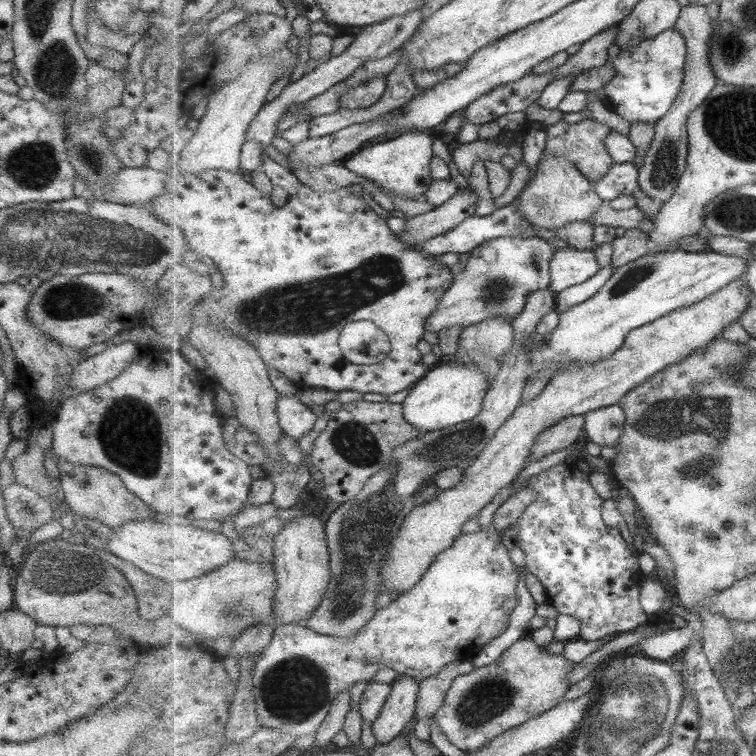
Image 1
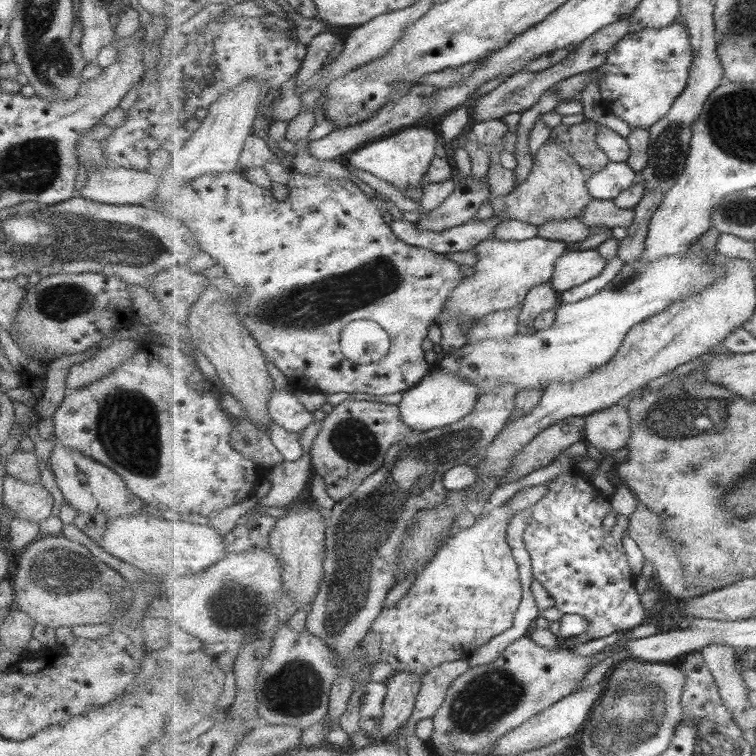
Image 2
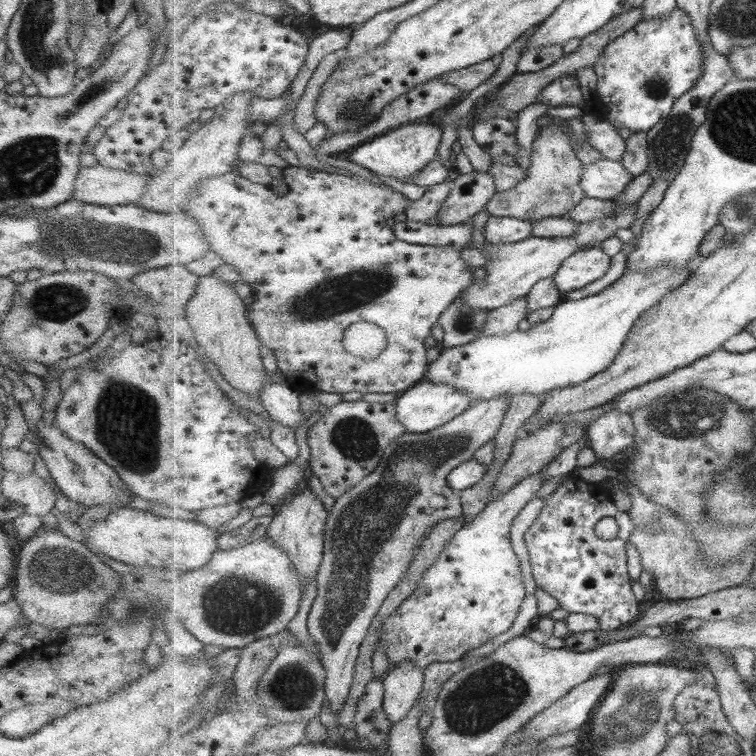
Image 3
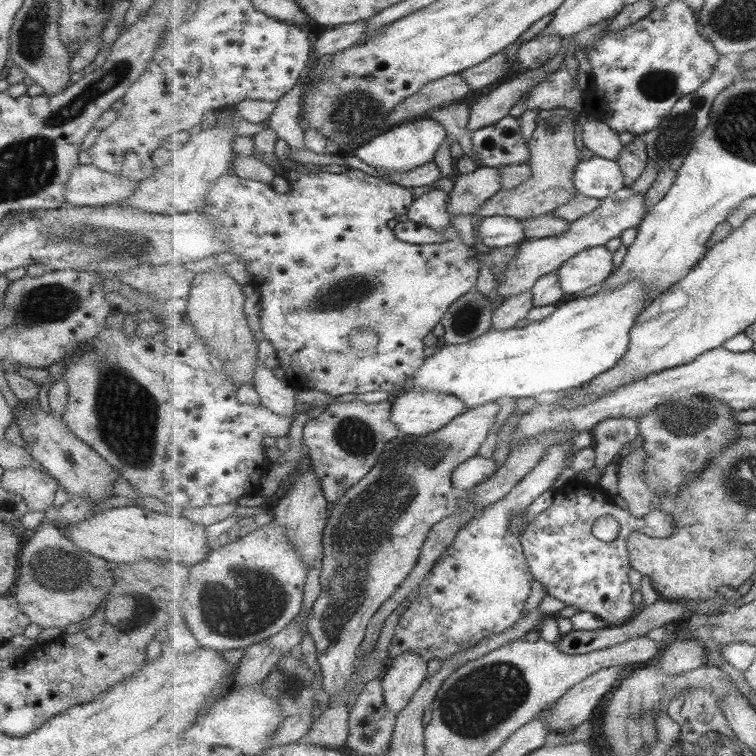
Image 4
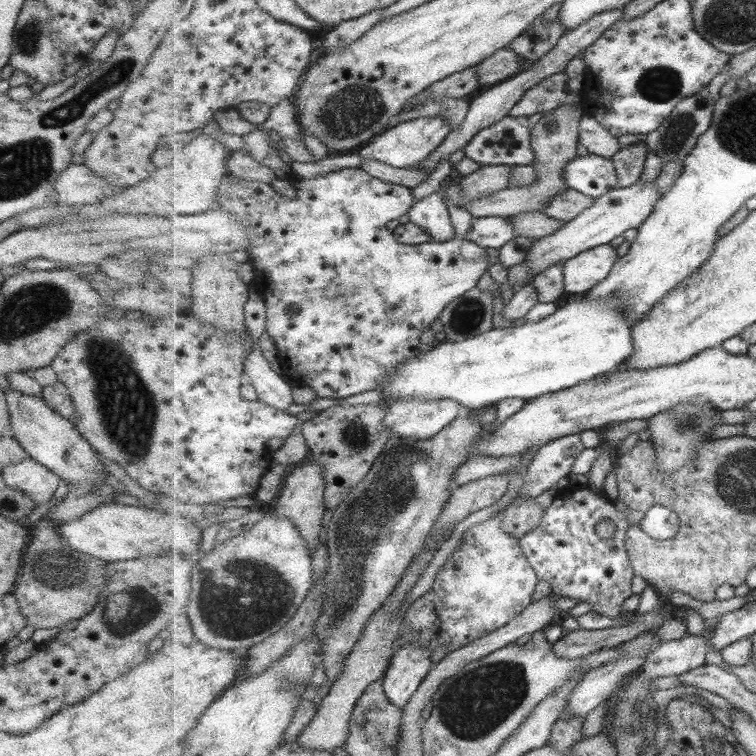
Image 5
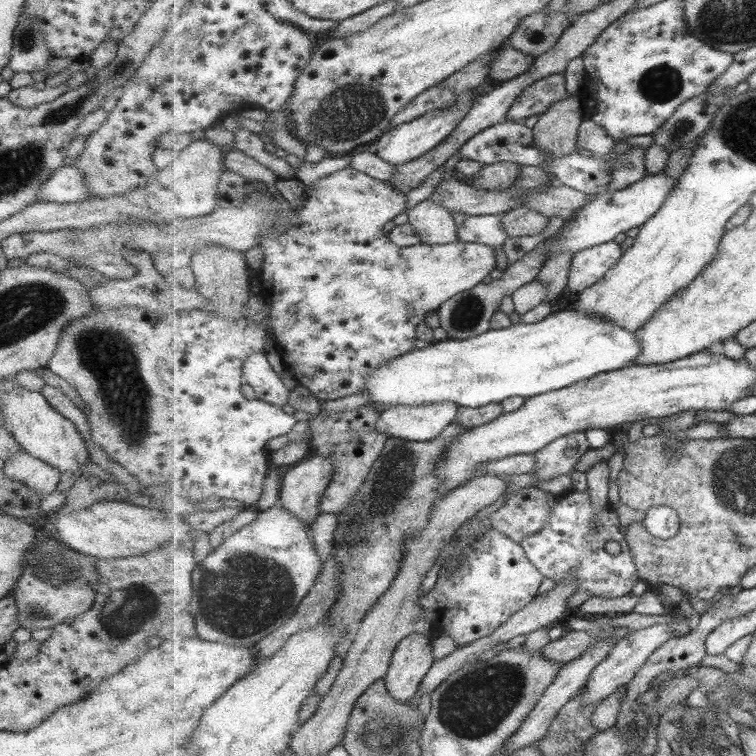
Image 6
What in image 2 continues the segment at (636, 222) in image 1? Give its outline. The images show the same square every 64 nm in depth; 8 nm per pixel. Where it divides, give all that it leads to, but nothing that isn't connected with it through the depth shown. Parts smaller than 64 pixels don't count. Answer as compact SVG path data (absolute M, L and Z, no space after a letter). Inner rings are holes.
M595 199L586 205L579 220L587 227L623 228L628 230L635 221L635 209L619 208L614 200Z

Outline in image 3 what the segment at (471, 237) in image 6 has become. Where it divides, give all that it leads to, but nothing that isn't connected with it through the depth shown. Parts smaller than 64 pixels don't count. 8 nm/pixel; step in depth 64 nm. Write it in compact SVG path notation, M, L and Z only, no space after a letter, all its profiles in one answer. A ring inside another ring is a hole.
M491 216L485 226L484 237L486 242L493 246L515 244L532 237L533 225L530 221L510 217Z

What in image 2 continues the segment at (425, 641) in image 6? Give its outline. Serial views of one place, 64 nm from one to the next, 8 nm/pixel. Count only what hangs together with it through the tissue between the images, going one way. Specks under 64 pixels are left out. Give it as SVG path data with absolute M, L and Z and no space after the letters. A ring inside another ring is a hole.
M394 672L387 680L388 696L384 705L384 719L381 720L379 739L389 738L393 732L405 727L412 719L417 707L417 698L422 689L421 674L409 672Z

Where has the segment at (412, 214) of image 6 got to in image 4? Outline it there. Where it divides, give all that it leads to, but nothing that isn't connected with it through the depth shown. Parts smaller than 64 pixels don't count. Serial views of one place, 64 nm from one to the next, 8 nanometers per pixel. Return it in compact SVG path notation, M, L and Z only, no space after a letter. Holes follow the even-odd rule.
M433 188L414 200L412 207L407 210L407 215L413 222L443 232L452 226L447 210L449 198L450 193Z

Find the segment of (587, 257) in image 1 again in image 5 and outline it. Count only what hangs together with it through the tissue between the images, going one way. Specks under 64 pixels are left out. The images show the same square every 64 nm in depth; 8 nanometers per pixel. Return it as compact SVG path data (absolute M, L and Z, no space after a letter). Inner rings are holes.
M604 245L565 261L565 289L570 294L589 293L605 281L621 258L618 248Z

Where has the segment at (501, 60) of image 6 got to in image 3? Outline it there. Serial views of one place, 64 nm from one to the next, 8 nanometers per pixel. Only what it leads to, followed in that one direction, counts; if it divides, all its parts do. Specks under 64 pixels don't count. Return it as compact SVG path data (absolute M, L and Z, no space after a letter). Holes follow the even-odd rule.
M500 58L489 59L479 64L469 65L467 68L446 72L444 75L436 76L436 78L442 78L449 84L456 84L460 90L468 94L481 86L483 81L491 79L501 64Z

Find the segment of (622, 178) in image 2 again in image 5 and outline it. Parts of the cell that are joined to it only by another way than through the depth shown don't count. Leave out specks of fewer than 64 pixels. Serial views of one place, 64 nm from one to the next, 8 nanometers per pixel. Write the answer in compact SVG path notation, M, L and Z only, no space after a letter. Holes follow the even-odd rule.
M597 155L574 158L567 165L565 176L571 189L596 199L619 187L615 163Z

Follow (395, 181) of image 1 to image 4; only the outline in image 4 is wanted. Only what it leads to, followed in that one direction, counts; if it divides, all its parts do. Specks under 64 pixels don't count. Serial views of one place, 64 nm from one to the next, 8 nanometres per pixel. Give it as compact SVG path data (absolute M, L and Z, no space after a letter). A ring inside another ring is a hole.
M435 119L411 120L403 125L393 126L382 135L361 145L354 155L373 168L392 172L411 172L424 164L436 161L441 145L447 137L448 129Z

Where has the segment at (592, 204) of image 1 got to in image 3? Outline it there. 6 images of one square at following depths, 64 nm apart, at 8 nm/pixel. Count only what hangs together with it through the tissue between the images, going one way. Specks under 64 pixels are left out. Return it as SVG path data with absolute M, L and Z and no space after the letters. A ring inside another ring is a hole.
M543 121L544 130L534 142L532 165L528 170L528 176L515 188L507 192L497 193L486 206L491 216L510 217L525 222L537 223L545 218L562 218L571 212L587 197L582 187L582 176L586 166L576 155L572 140L567 132L564 132L565 122L560 125Z

